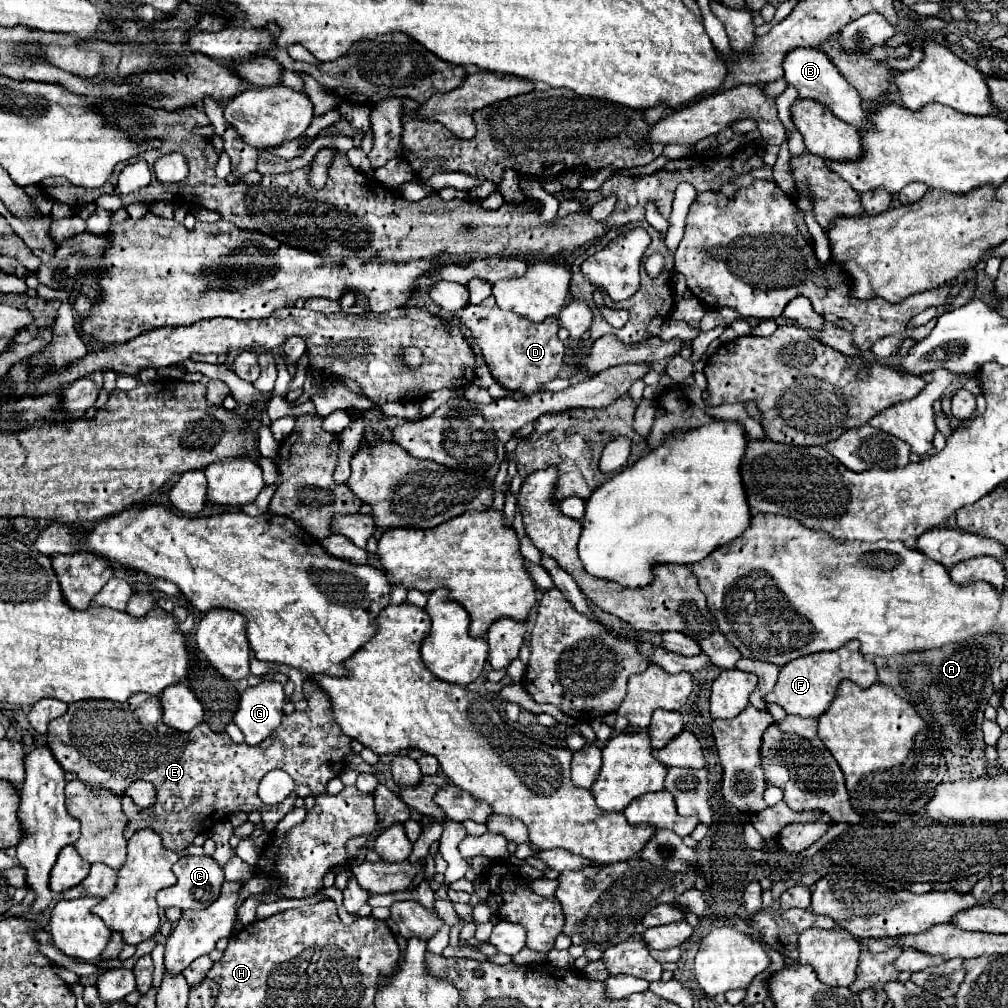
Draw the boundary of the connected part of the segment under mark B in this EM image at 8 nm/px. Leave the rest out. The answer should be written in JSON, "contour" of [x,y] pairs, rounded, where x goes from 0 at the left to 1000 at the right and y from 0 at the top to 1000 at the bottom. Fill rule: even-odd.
{"contour":[[[789,48],[789,52],[781,54],[781,58],[777,62],[777,69],[779,69],[781,83],[791,87],[793,97],[809,99],[809,101],[820,105],[830,117],[848,125],[850,129],[862,129],[866,125],[864,119],[860,117],[860,109],[856,109],[856,105],[854,105],[852,91],[834,75],[834,71],[828,67],[828,63],[824,62],[824,58],[818,52],[809,50],[809,48]]]}

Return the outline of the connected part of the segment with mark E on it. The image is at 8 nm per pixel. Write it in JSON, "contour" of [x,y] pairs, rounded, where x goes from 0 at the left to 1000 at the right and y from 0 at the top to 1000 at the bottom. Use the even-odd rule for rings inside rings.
{"contour":[[[303,675],[301,687],[307,696],[305,704],[283,710],[279,720],[255,740],[233,738],[223,726],[211,726],[203,716],[189,726],[178,726],[162,716],[160,696],[150,688],[134,688],[122,698],[108,694],[72,696],[63,710],[49,716],[47,738],[64,766],[72,766],[88,782],[106,782],[120,792],[122,806],[128,812],[124,831],[130,831],[134,823],[152,821],[160,827],[164,841],[178,845],[195,827],[205,827],[203,823],[231,806],[257,804],[263,823],[271,825],[275,815],[291,804],[295,792],[289,786],[273,800],[257,794],[257,774],[271,762],[283,764],[295,780],[305,778],[311,790],[320,788],[324,774],[338,768],[342,750],[348,746],[348,732],[336,726],[336,720],[328,714],[324,690],[313,679]],[[134,774],[146,774],[154,780],[156,796],[152,800],[138,802],[124,788]]]}

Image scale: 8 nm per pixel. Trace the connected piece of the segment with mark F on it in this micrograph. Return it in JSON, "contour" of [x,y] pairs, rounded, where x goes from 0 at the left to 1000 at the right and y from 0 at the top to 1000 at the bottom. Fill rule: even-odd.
{"contour":[[[852,637],[838,639],[828,647],[813,647],[809,651],[797,651],[793,655],[787,655],[785,659],[779,659],[775,663],[767,687],[759,690],[759,696],[769,696],[777,700],[781,708],[789,708],[797,712],[813,712],[814,708],[820,706],[836,675],[844,675],[854,683],[862,683],[870,677],[868,659],[854,649]]]}

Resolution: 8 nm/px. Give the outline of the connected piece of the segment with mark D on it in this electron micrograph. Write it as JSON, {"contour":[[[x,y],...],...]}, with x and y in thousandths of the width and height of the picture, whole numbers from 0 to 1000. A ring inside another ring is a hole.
{"contour":[[[489,294],[479,298],[473,304],[461,304],[455,310],[449,310],[451,315],[455,315],[473,335],[473,341],[479,347],[481,359],[489,371],[489,375],[503,387],[529,391],[539,387],[539,383],[553,375],[557,363],[559,363],[559,349],[561,343],[553,335],[555,317],[543,315],[535,321],[525,319],[523,315],[497,308]]]}

